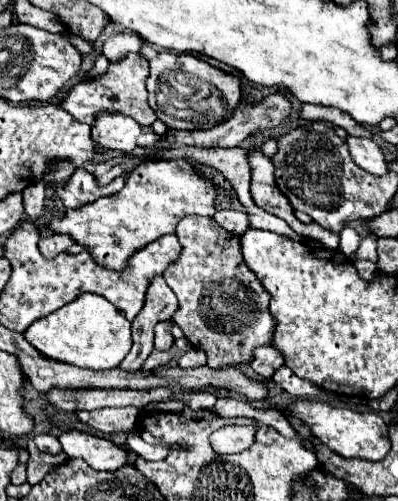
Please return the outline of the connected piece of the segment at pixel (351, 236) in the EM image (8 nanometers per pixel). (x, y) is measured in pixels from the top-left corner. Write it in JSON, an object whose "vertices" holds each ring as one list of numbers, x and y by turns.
{"vertices":[[345,228,345,230,341,232,341,244,339,244,341,252,349,256,351,252,355,252,355,250,359,248,359,240,361,240,361,236,357,234,357,230,353,230,353,228]]}

